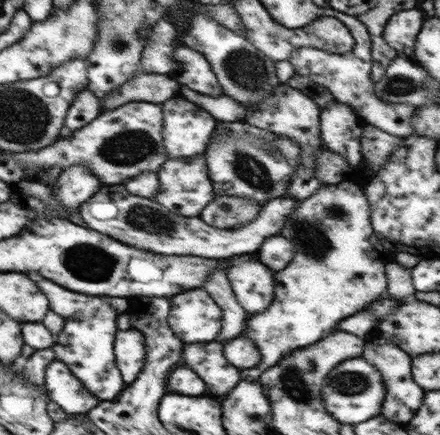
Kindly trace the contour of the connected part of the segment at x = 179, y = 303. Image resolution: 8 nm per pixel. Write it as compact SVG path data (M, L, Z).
M192 288L170 297L168 324L182 342L210 342L222 324L220 306L204 288Z

